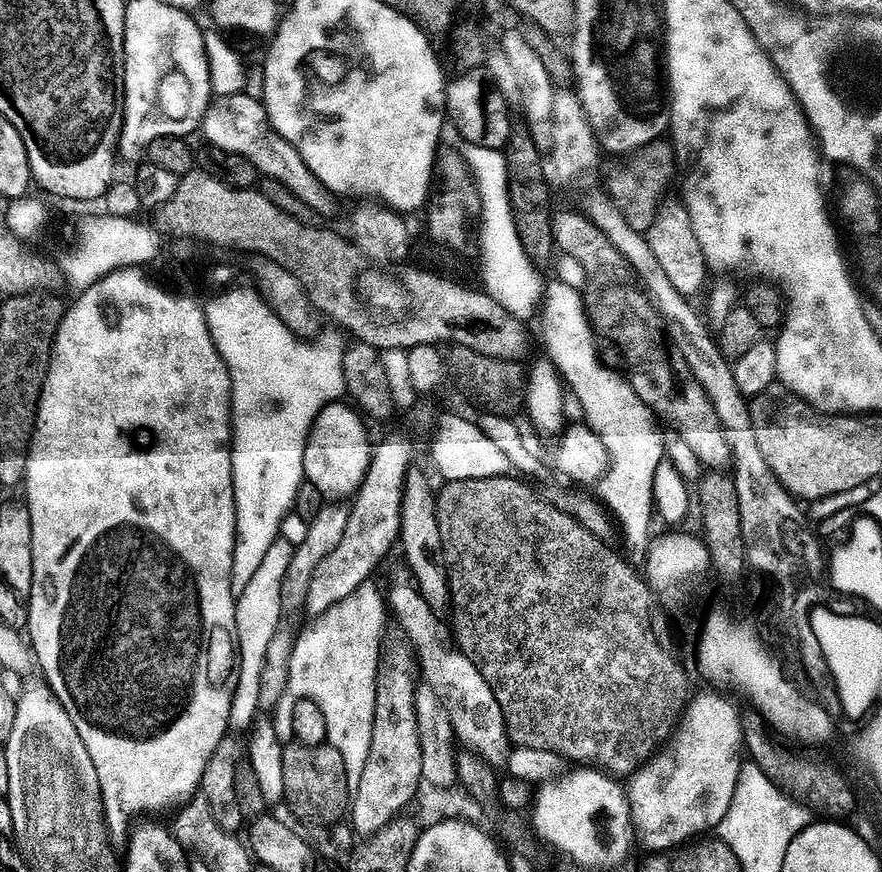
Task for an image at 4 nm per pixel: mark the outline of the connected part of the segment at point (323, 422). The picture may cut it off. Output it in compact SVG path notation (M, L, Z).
M344 402L330 404L312 423L304 455L304 474L309 485L313 484L324 496L332 500L355 497L370 470L374 444L368 441L365 417L355 407L347 408Z

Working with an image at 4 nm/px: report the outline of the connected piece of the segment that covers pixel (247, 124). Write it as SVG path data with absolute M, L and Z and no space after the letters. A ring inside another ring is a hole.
M239 92L213 99L200 130L201 133L204 132L211 147L246 158L254 165L259 175L265 175L284 186L308 209L324 218L330 218L335 214L338 202L334 194L323 186L306 166L305 160L296 148L274 131L265 114L265 107L257 97L254 99L246 95L246 92Z

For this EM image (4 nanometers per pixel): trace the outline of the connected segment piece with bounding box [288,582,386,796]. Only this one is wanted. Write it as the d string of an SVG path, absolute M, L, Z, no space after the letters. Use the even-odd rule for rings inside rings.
M374 584L363 585L351 598L319 615L316 623L299 633L288 665L290 686L296 689L295 695L316 703L327 724L329 747L338 750L346 762L348 793L352 796L361 785L373 742L376 682L382 664L380 632L386 624L386 610Z

